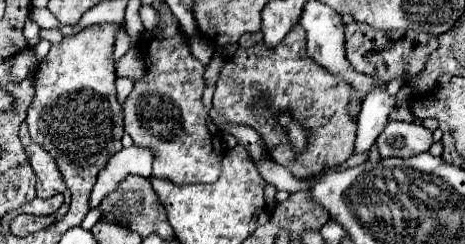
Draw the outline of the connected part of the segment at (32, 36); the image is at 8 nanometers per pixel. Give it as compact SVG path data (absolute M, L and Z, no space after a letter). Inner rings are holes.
M31 16L25 20L25 30L23 30L23 34L25 34L25 40L27 40L29 48L33 48L33 46L39 42L39 26L31 20Z

